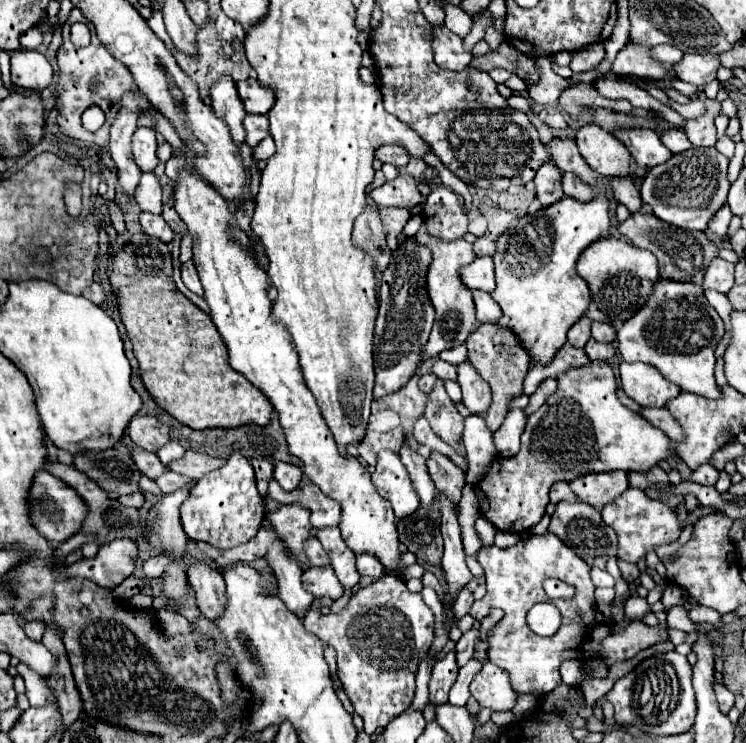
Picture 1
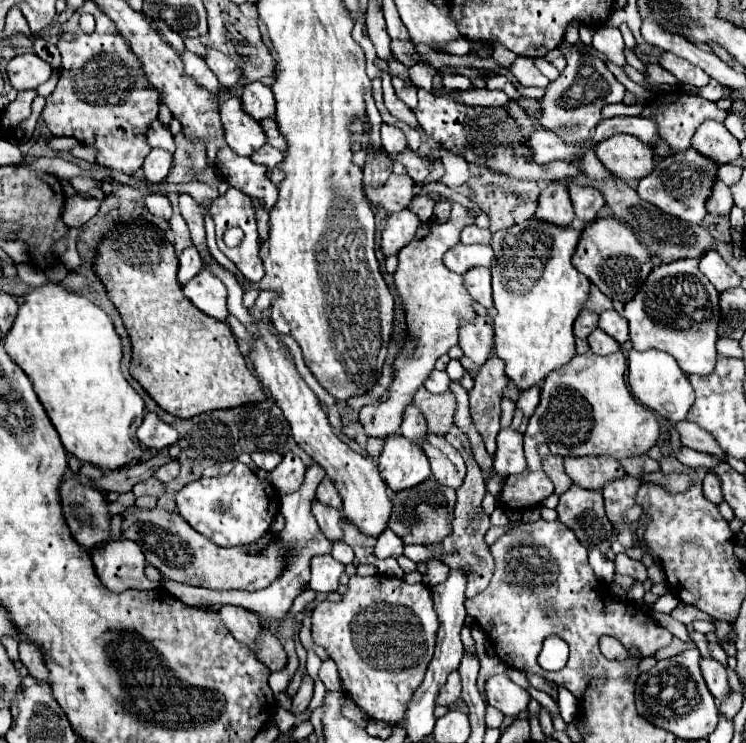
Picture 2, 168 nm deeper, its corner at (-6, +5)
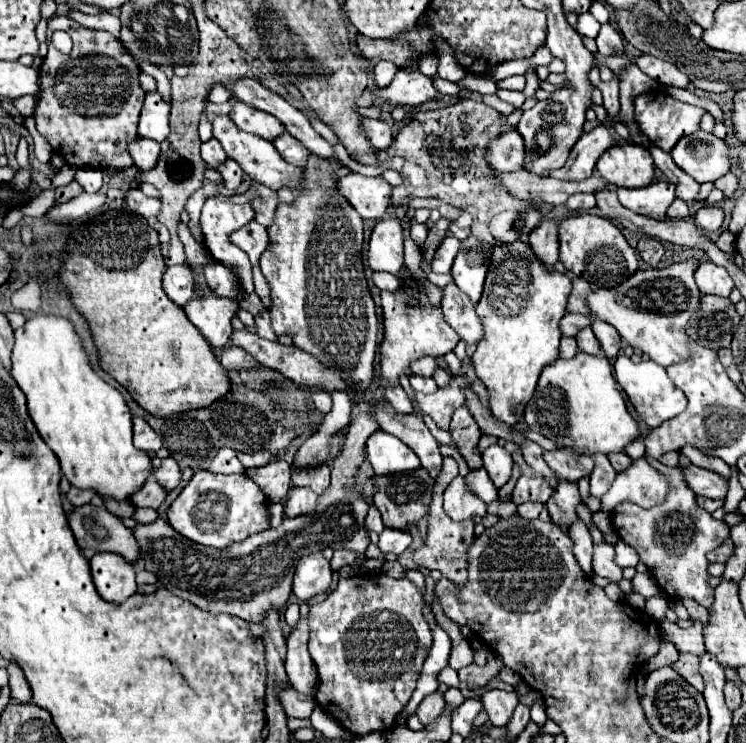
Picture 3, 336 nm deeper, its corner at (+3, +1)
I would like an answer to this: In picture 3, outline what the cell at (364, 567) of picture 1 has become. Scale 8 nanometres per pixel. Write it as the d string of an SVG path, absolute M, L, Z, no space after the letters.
M384 529L378 535L378 549L382 553L394 553L400 555L410 543L410 535L408 531L392 531L392 529Z

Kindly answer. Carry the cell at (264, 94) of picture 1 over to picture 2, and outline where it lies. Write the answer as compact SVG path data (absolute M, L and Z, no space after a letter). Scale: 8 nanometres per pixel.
M255 81L247 83L241 93L241 105L245 113L249 113L255 121L261 123L261 119L273 119L275 111L275 99L271 87Z

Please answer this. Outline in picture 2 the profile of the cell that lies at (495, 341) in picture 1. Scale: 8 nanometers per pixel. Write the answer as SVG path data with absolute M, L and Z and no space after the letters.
M489 357L485 367L475 375L475 387L469 391L471 419L485 441L487 453L495 455L495 437L499 433L501 391L509 383L505 363L499 357Z

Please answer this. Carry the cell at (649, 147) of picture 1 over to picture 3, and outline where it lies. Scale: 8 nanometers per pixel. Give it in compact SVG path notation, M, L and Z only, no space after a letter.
M596 125L592 131L584 133L576 145L570 151L570 157L566 159L564 167L550 171L556 179L568 179L568 181L582 181L588 179L588 175L594 173L596 159L612 145L616 145L614 131L608 125Z

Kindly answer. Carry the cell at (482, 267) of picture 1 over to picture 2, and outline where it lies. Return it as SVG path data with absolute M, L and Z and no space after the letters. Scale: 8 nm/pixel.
M457 243L457 247L451 247L445 253L445 267L463 275L467 273L471 267L491 267L491 259L493 259L493 251L489 245L481 245L481 243L473 243L473 245L463 245Z

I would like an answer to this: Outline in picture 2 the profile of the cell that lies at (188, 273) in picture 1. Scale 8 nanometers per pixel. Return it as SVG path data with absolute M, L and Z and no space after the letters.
M201 269L201 273L183 287L183 293L205 315L219 319L219 321L227 321L227 317L229 317L227 289L225 289L223 281L217 275L213 275L211 271Z

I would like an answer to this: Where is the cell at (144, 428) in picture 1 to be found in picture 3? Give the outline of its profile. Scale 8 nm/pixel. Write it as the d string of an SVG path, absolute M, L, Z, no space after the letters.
M134 417L134 447L148 453L154 453L162 447L162 439L156 435L156 431L138 417Z

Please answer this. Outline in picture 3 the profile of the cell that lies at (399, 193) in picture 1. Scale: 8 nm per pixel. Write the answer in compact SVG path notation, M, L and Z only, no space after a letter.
M350 173L348 177L340 177L338 189L362 219L382 219L390 207L392 185L382 177L364 177Z

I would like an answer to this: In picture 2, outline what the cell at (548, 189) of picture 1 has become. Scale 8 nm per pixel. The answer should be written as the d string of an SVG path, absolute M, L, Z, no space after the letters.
M553 181L543 189L535 217L545 223L553 223L557 227L567 227L573 221L575 213L571 207L569 191L563 183Z

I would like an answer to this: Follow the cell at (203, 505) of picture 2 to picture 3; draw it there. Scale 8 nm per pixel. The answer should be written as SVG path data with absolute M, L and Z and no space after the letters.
M196 471L188 485L168 507L168 523L184 537L224 549L230 543L242 541L252 533L268 529L268 497L246 475L222 475L210 471Z

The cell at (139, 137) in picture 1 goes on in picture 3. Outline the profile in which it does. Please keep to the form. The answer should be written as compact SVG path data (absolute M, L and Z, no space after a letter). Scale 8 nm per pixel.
M148 93L144 99L138 135L142 139L154 139L162 143L168 137L168 113L170 105L164 103L164 99L158 93Z

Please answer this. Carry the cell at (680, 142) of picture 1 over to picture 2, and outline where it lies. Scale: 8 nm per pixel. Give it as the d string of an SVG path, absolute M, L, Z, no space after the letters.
M663 91L657 93L653 99L647 101L643 113L645 117L655 119L657 129L661 131L661 137L669 143L669 147L677 153L677 151L685 151L691 147L691 137L697 131L697 127L705 121L705 119L715 119L715 121L725 121L725 117L729 115L727 109L719 109L717 103L703 99L701 95L689 95L683 91Z

